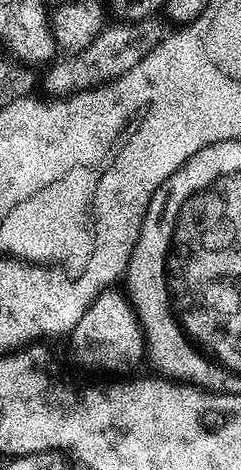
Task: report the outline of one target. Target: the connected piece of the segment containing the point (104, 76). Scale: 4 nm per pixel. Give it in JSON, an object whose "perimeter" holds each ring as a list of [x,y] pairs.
{"perimeter":[[[151,22],[112,23],[104,26],[97,38],[93,38],[93,42],[85,46],[85,50],[64,55],[59,58],[63,60],[56,59],[50,65],[52,68],[48,70],[47,77],[44,80],[42,77],[41,80],[41,88],[47,91],[44,93],[62,98],[71,96],[74,92],[84,92],[108,84],[110,80],[116,80],[121,74],[125,74],[125,70],[133,70],[133,66],[137,66],[137,62],[141,62],[141,58],[145,58],[149,49],[155,47],[161,39],[160,33],[155,33]]]}

